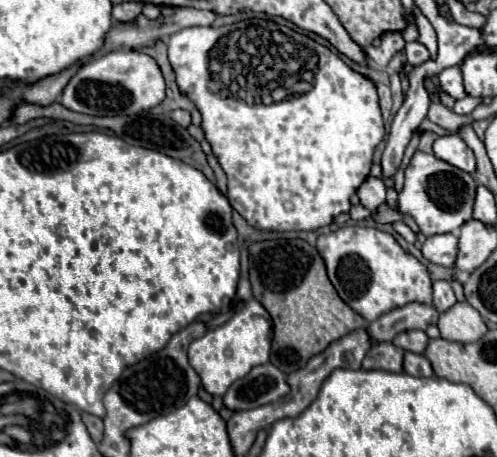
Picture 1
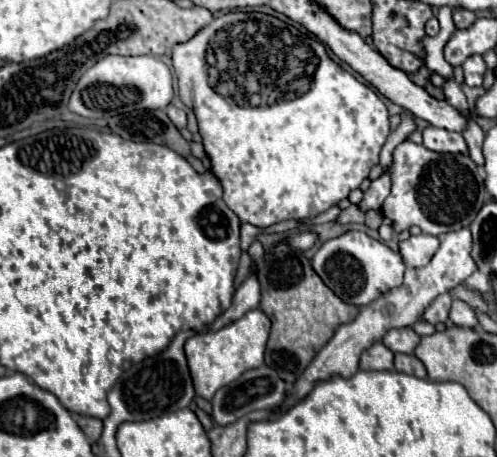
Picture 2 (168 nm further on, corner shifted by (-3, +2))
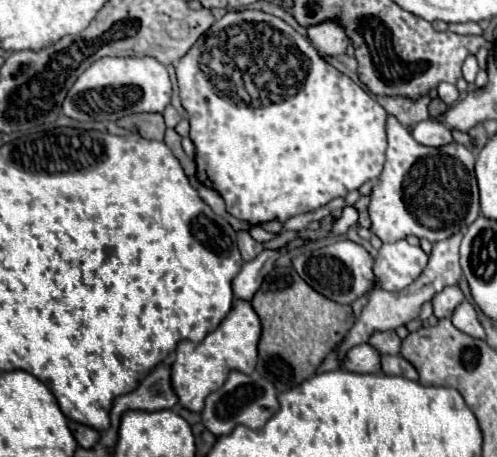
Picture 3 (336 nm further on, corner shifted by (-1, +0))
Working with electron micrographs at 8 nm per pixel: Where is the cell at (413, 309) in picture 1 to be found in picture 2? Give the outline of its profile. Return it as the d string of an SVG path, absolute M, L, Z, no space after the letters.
M443 293L439 295L429 307L427 311L423 313L423 319L429 321L429 323L447 323L449 321L449 309L451 309L451 295L449 293Z

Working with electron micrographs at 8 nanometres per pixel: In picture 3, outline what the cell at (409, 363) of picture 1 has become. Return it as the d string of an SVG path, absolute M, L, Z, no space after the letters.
M383 355L381 367L383 367L383 373L387 373L387 375L401 375L401 377L407 377L411 381L419 379L415 367L401 355Z

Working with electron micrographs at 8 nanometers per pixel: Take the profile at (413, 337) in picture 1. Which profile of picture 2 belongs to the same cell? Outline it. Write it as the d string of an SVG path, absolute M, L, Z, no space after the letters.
M411 327L391 329L383 337L383 345L393 353L413 353L419 343L419 335Z

